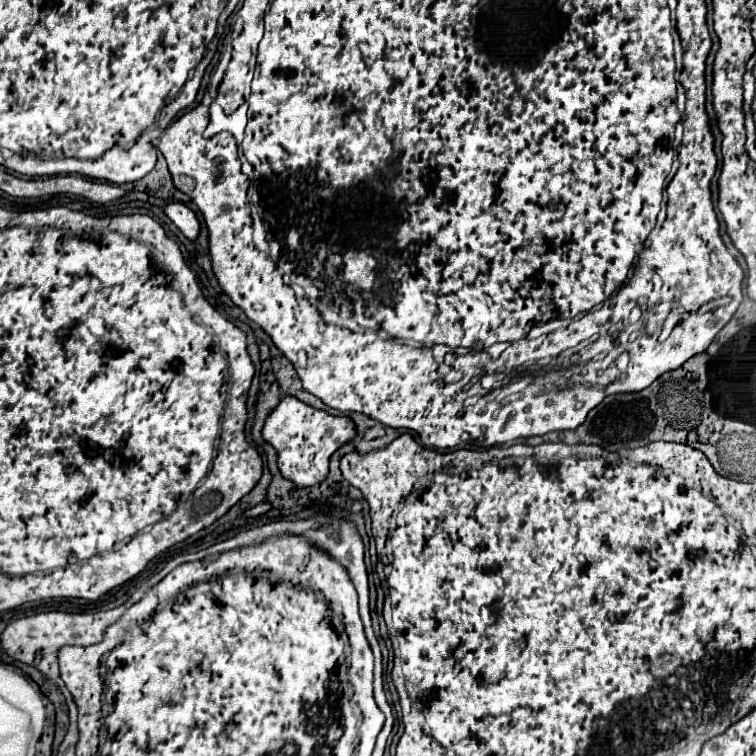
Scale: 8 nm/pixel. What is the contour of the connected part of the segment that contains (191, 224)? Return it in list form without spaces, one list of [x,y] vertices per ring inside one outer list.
[[[174,202],[174,204],[168,204],[164,208],[164,212],[180,228],[180,232],[184,232],[184,236],[188,240],[196,240],[198,238],[198,234],[200,234],[200,220],[188,206],[184,206],[180,202]]]

